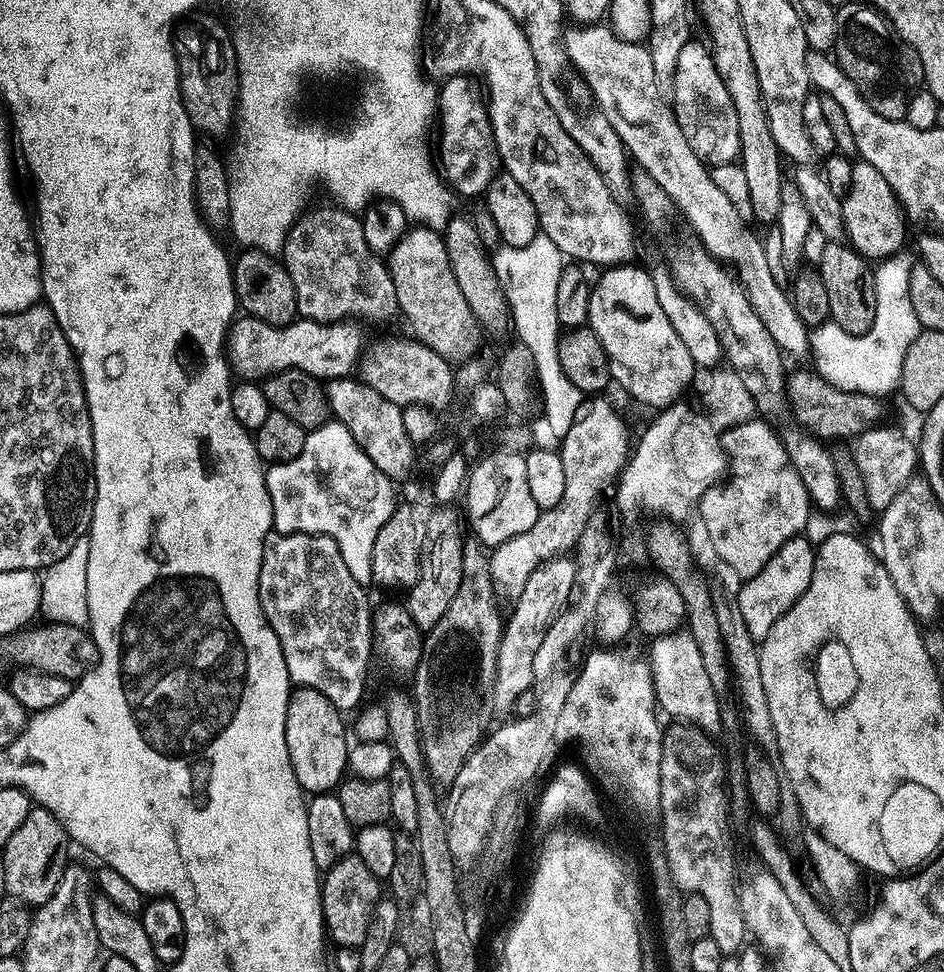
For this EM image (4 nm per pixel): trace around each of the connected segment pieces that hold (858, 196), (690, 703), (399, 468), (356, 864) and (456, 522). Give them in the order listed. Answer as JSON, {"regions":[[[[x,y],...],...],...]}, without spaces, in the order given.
{"regions":[[[[857,159],[852,165],[853,181],[850,182],[848,195],[840,205],[844,215],[844,229],[850,239],[851,247],[855,248],[865,260],[879,262],[895,256],[904,244],[904,220],[906,213],[900,207],[900,199],[890,190],[890,182],[882,178],[874,166],[865,160]]],[[[679,628],[670,635],[657,637],[651,644],[649,668],[659,709],[686,722],[693,722],[710,734],[720,727],[719,698],[712,689],[698,644],[687,630]]],[[[341,378],[327,385],[330,412],[354,434],[354,442],[394,482],[404,480],[412,472],[412,451],[414,445],[403,426],[401,405],[390,402],[370,386],[360,383],[356,378]]],[[[354,854],[343,856],[332,868],[323,873],[320,886],[320,905],[324,911],[324,927],[333,945],[342,948],[359,948],[366,935],[366,926],[375,904],[382,898],[381,877],[370,874],[366,862]]],[[[454,506],[435,507],[427,519],[421,550],[420,578],[407,593],[406,605],[421,629],[427,632],[450,608],[462,582],[462,554],[466,543],[466,524],[463,513]]]]}

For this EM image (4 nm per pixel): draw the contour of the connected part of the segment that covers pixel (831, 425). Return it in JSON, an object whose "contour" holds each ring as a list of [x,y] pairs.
{"contour":[[[813,369],[792,371],[785,381],[785,392],[792,408],[793,419],[800,427],[817,439],[848,440],[875,427],[881,420],[881,399],[858,391],[844,391],[826,382]]]}

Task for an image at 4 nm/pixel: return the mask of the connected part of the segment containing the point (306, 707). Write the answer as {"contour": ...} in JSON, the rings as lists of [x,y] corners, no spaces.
{"contour":[[[313,688],[291,689],[286,706],[286,750],[290,754],[290,766],[294,766],[294,778],[298,778],[301,788],[308,794],[328,794],[345,779],[348,766],[348,750],[350,739],[344,733],[344,720],[340,709],[335,708],[322,694]]]}

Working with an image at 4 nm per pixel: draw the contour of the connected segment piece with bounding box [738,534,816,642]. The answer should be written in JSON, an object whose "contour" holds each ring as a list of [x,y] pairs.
{"contour":[[[799,534],[786,541],[758,574],[743,581],[738,594],[738,610],[742,612],[742,619],[755,641],[764,640],[774,622],[778,622],[778,618],[782,618],[782,614],[786,614],[786,610],[790,610],[794,602],[806,594],[815,561],[816,548],[806,535]]]}

